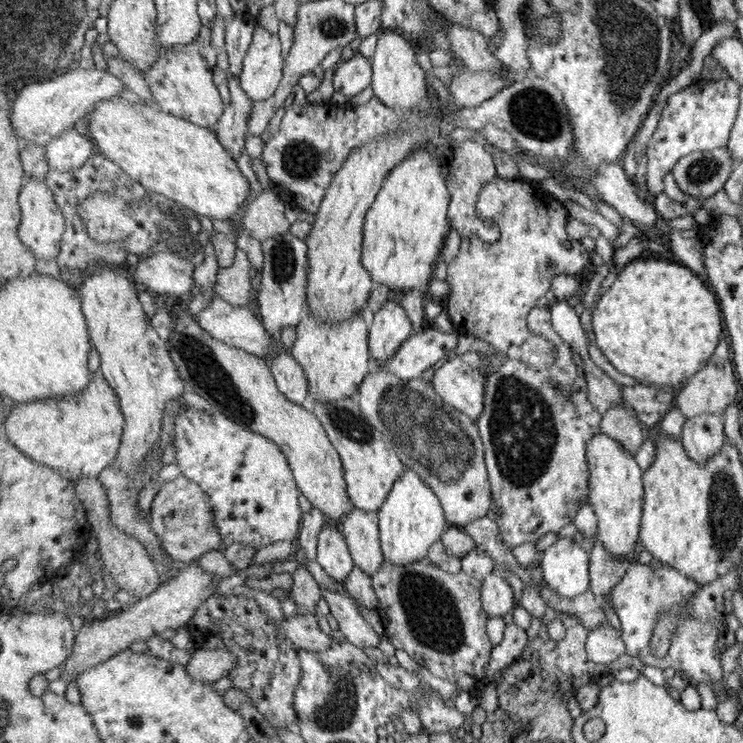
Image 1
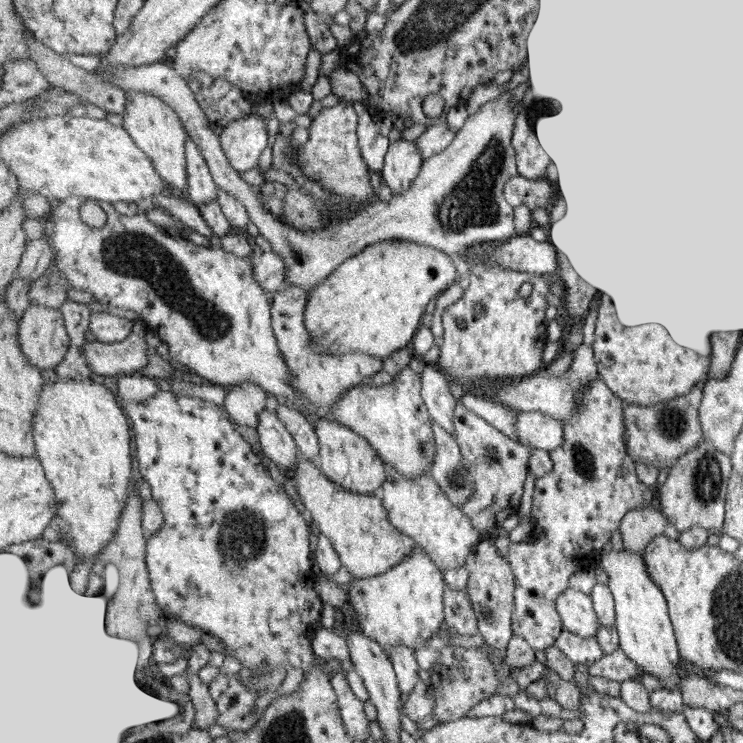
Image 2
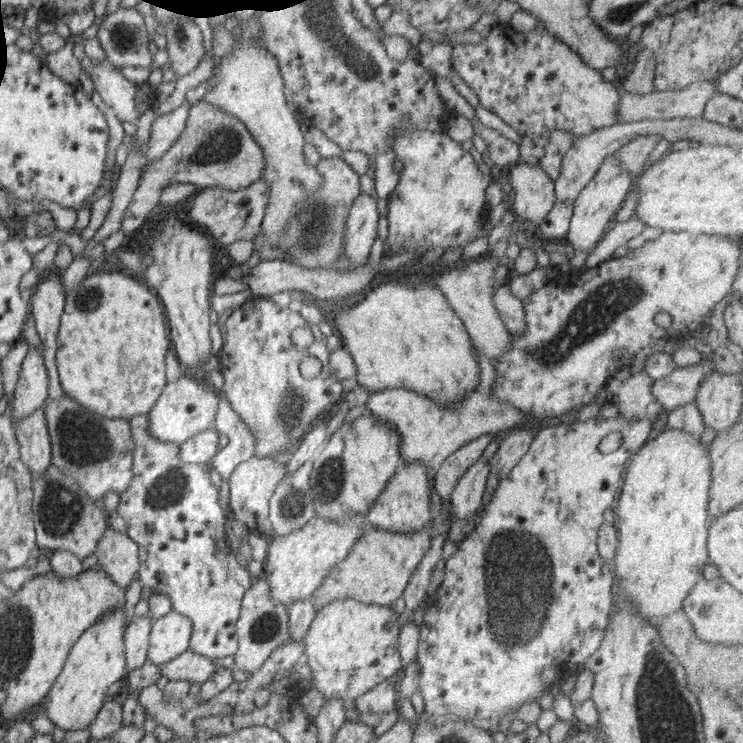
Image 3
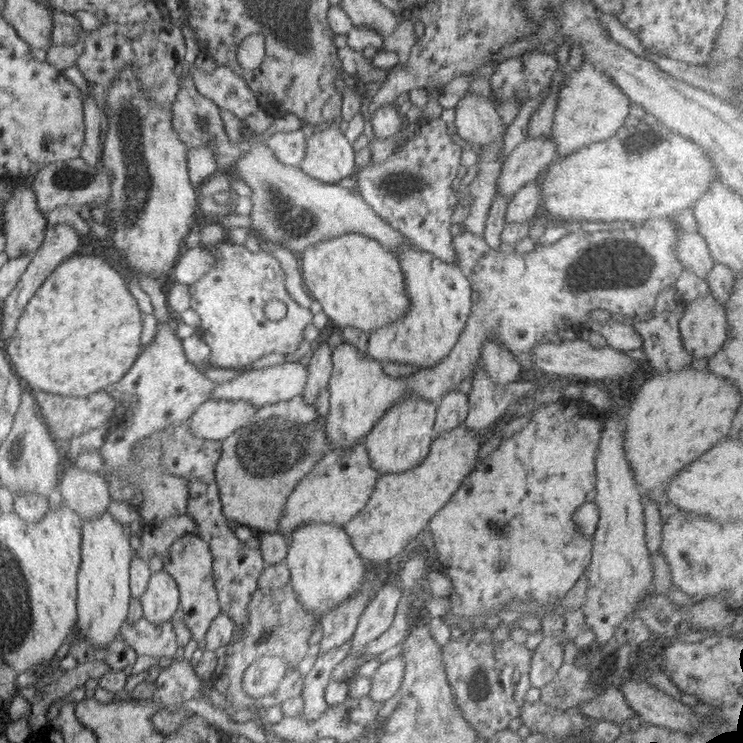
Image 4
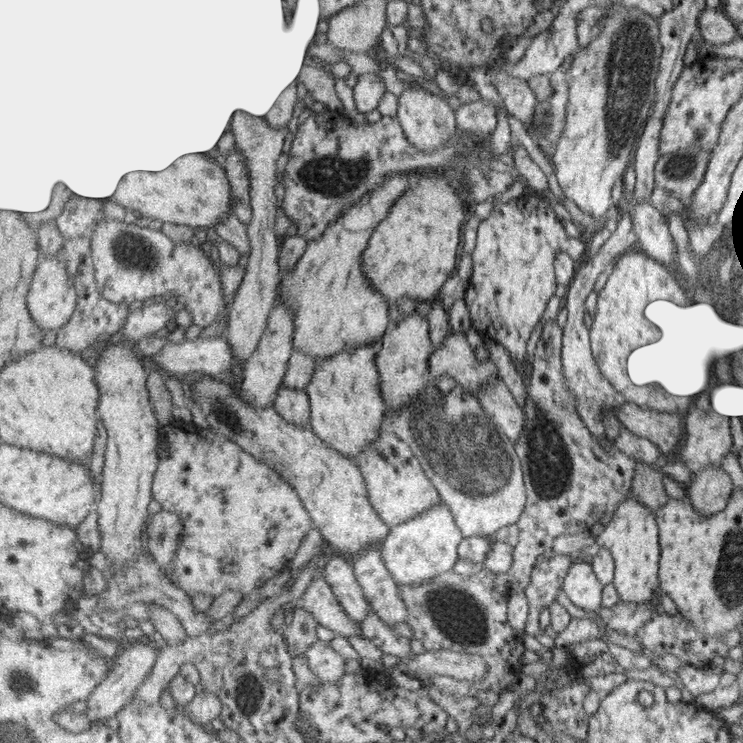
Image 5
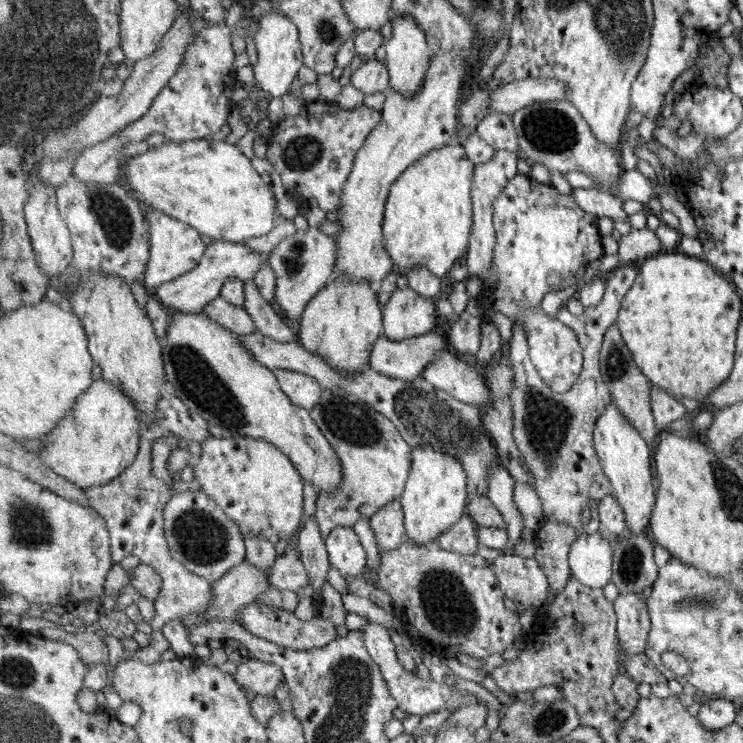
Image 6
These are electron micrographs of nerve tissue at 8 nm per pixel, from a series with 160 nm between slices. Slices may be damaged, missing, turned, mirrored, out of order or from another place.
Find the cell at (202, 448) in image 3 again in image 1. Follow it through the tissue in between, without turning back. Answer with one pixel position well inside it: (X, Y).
(461, 386)

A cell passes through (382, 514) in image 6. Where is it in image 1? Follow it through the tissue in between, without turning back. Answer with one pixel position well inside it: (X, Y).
(363, 532)

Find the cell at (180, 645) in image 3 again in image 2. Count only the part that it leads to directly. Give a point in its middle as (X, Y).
(577, 608)

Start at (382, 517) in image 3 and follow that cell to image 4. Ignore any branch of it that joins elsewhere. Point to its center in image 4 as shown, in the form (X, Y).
(400, 438)

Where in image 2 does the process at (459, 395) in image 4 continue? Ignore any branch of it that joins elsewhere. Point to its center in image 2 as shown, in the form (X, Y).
(301, 426)

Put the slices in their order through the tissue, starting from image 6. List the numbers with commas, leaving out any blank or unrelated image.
6, 1, 5, 4, 2, 3

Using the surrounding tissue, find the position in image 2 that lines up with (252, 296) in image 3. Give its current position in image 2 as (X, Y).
(509, 280)

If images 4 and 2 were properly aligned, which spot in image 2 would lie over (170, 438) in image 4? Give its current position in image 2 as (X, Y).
(566, 446)

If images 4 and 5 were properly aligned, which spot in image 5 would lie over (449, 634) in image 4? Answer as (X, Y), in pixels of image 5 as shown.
(277, 637)

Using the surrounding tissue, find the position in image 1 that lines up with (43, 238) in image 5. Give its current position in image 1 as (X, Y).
(24, 189)

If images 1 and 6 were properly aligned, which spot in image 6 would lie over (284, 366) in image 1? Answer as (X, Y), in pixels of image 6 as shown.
(289, 378)

